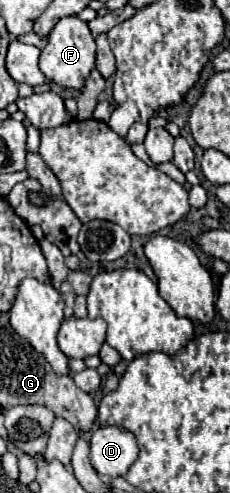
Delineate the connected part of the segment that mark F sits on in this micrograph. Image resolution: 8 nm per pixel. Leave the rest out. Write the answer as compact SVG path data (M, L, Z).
M64 16L62 20L58 20L52 32L48 34L46 48L40 54L40 70L44 72L44 76L62 88L80 90L88 74L92 72L94 62L96 62L96 42L90 34L88 22L80 20L78 16Z

